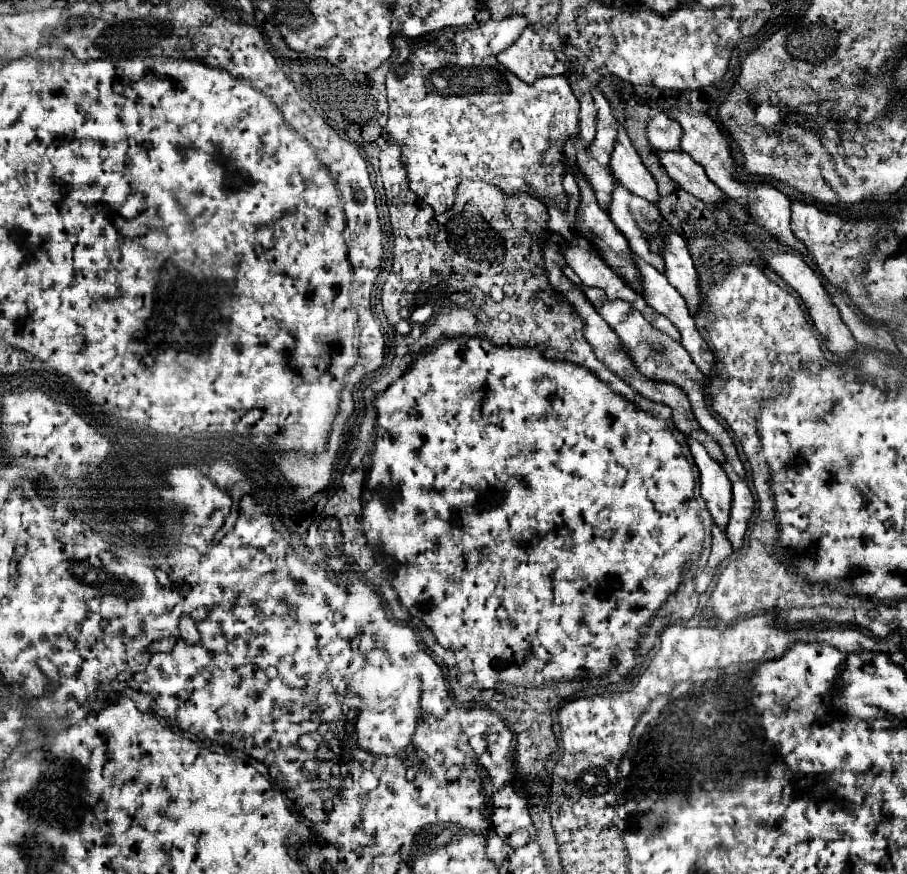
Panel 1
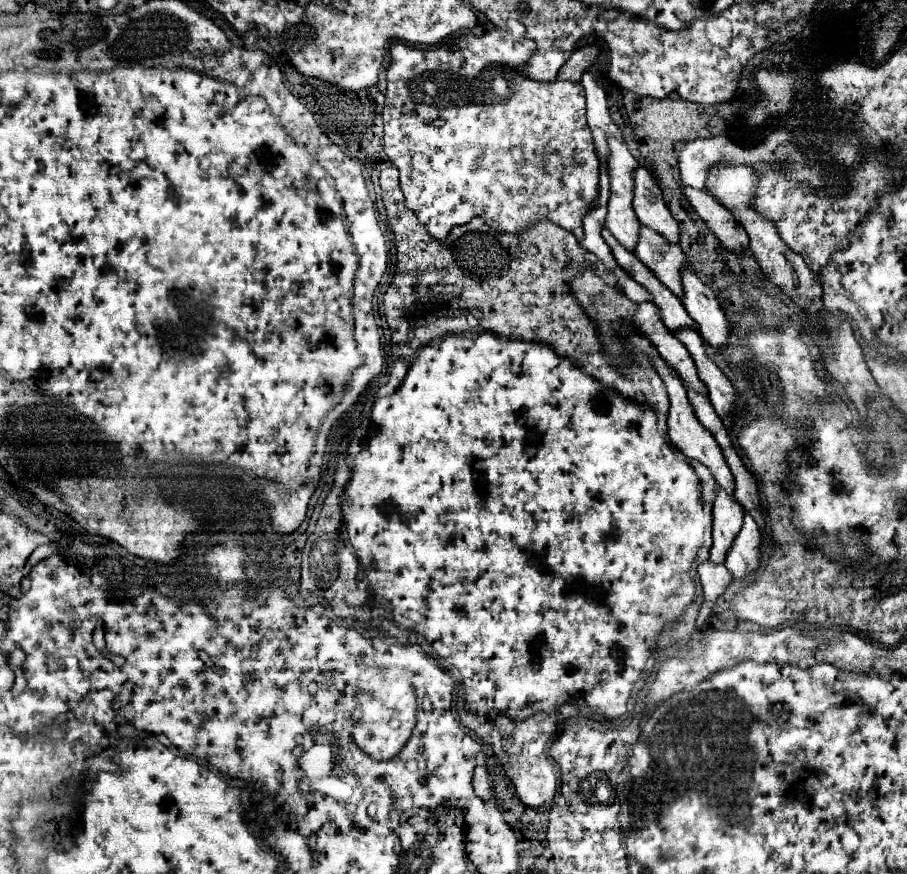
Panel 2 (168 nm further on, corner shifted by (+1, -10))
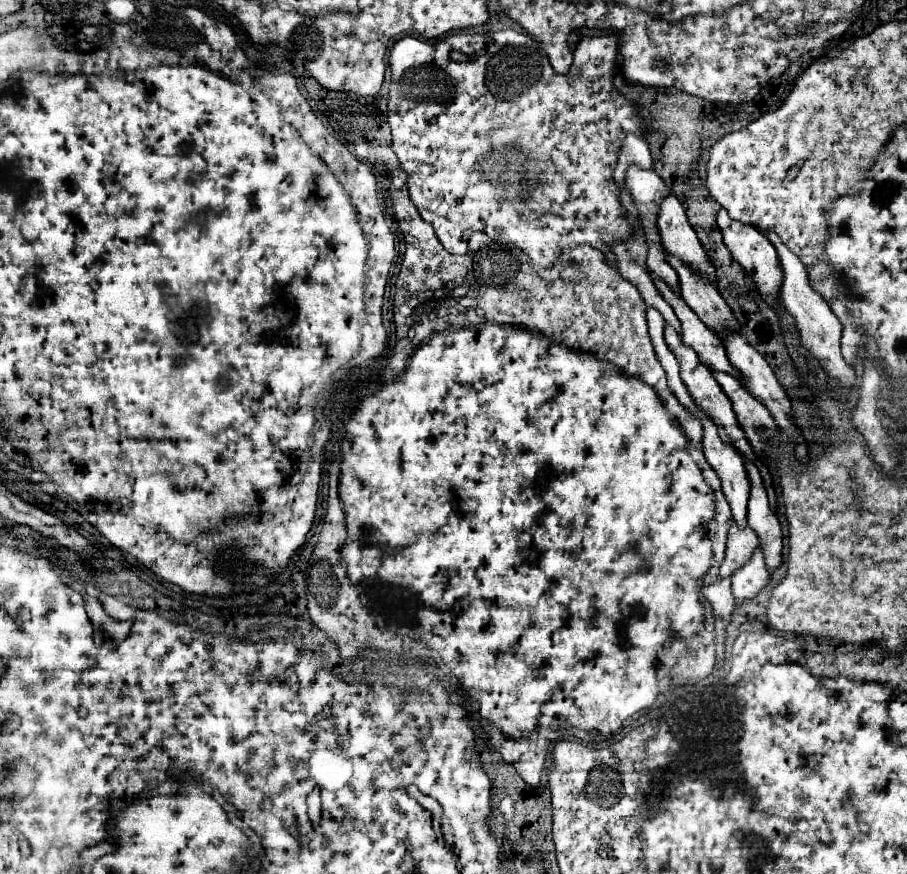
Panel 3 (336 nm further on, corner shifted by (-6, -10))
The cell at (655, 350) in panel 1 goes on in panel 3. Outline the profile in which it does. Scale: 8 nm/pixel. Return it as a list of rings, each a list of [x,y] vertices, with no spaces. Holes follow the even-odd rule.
[[[743,457],[743,461],[745,461],[745,467],[747,467],[749,481],[751,481],[747,523],[751,525],[751,529],[755,529],[759,541],[763,543],[767,569],[773,571],[775,567],[781,565],[781,551],[783,551],[781,525],[779,525],[775,513],[769,507],[767,493],[765,493],[765,487],[763,487],[763,481],[761,481],[761,475],[759,475],[757,467],[745,457]]]

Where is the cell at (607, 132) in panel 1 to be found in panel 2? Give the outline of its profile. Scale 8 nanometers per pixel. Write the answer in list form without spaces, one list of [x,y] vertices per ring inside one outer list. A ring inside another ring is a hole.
[[[608,139],[608,143],[612,195],[608,201],[606,227],[628,251],[632,251],[632,247],[636,247],[636,231],[640,229],[640,221],[632,211],[632,167],[640,167],[640,163],[632,157],[624,141]]]

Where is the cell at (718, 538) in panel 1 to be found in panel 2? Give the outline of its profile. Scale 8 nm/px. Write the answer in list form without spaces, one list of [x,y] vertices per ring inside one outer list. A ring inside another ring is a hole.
[[[706,561],[698,565],[698,579],[704,591],[704,599],[716,601],[720,595],[724,595],[726,587],[732,581],[732,575],[724,565],[714,565],[712,561]]]

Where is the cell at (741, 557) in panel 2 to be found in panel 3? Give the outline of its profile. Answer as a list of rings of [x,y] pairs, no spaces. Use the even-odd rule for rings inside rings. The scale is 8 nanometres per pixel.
[[[757,547],[751,559],[731,575],[731,581],[737,603],[753,599],[769,583],[769,571],[765,567],[765,557],[761,547]]]

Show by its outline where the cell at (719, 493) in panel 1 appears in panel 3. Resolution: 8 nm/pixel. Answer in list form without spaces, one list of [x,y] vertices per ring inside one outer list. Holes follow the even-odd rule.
[[[731,521],[727,535],[727,551],[719,567],[719,577],[733,575],[733,571],[737,571],[751,557],[755,543],[759,543],[759,539],[751,527],[739,527],[735,521]]]

